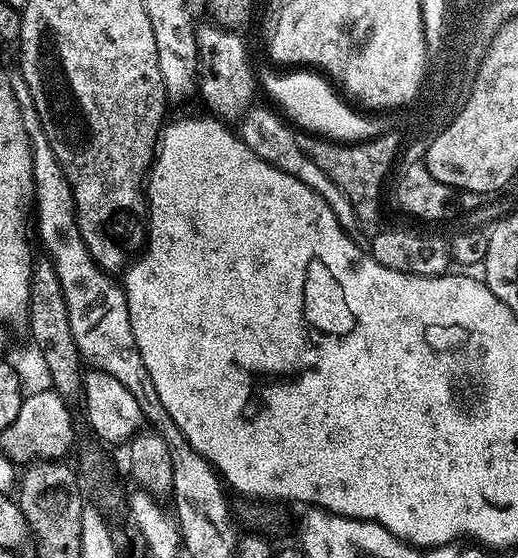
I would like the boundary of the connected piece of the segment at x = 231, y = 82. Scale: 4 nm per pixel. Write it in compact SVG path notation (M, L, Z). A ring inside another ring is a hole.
M214 25L197 27L197 61L199 64L199 99L209 106L208 114L226 124L237 125L254 106L253 90L259 84L255 67L249 64L245 43L236 30L225 30Z

